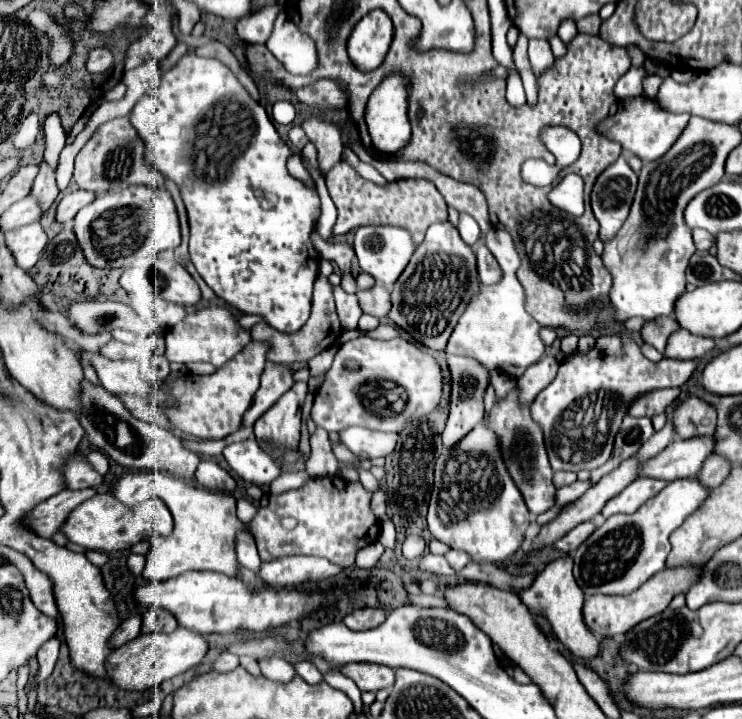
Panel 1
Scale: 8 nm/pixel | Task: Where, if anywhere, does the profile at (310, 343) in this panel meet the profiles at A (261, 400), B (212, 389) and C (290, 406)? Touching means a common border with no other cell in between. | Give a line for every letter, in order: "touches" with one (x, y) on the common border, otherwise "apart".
A: touches (278, 363)
B: touches (270, 346)
C: apart

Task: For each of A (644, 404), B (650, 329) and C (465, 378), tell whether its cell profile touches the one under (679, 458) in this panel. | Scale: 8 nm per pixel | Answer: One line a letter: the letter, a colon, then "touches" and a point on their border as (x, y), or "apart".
A: apart
B: apart
C: apart

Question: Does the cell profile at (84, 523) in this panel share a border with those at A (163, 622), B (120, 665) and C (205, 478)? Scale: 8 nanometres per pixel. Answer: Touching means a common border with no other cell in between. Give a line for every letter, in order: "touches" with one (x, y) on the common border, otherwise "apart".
A: apart
B: apart
C: apart

